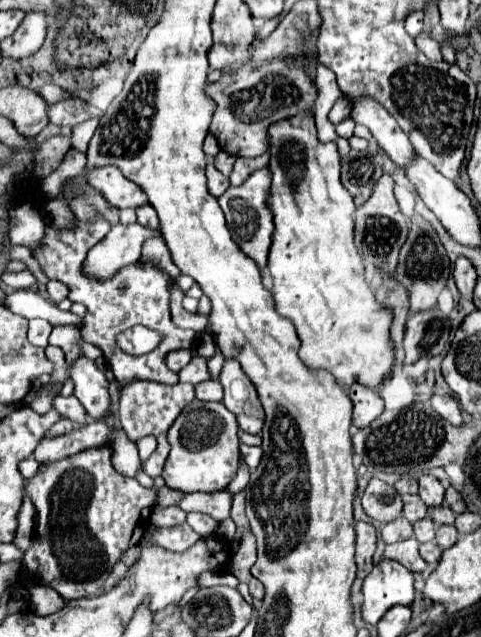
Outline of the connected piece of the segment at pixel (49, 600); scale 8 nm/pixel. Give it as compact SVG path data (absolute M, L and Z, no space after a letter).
M41 583L31 587L31 601L37 605L35 609L37 615L49 615L63 607L63 599L57 595L57 591Z

